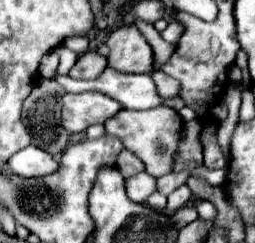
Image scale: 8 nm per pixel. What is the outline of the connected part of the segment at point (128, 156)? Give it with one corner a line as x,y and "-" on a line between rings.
123,149
117,157
116,166
125,179
141,172
139,169
142,165
140,159
127,149

